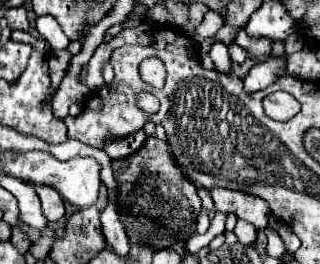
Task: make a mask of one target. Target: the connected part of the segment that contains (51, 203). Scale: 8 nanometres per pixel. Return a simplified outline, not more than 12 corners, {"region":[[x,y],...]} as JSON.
{"region":[[47,185],[36,187],[49,222],[65,216],[60,194]]}

